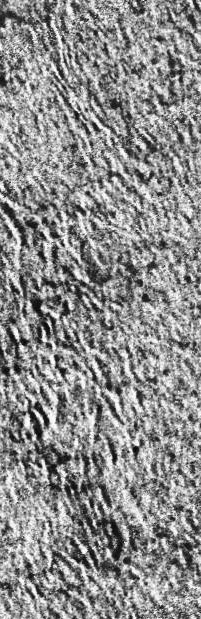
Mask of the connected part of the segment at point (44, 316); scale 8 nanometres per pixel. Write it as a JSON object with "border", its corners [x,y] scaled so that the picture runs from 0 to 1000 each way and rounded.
{"border":[[[204,488],[184,511],[204,523],[244,527],[244,523],[274,523],[313,511],[313,504],[323,504],[323,494],[303,488]]]}

